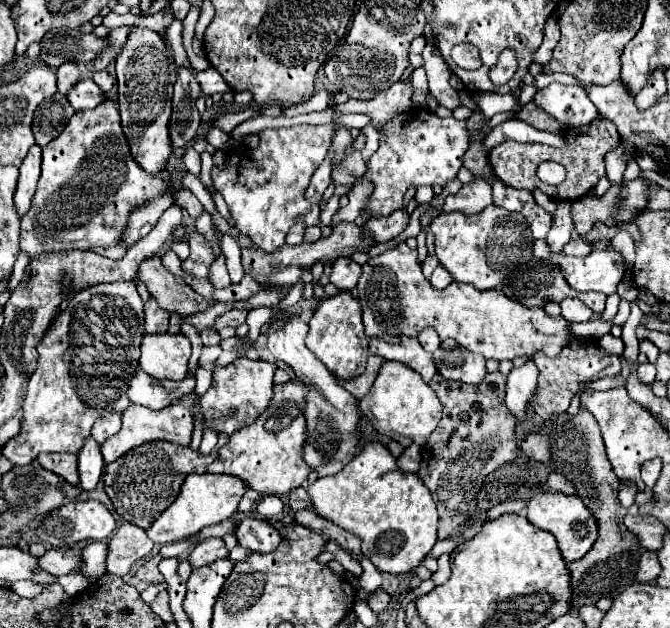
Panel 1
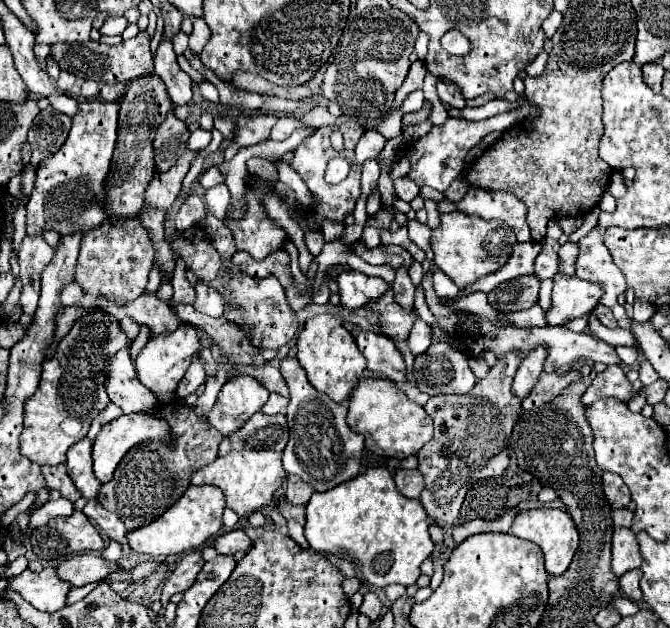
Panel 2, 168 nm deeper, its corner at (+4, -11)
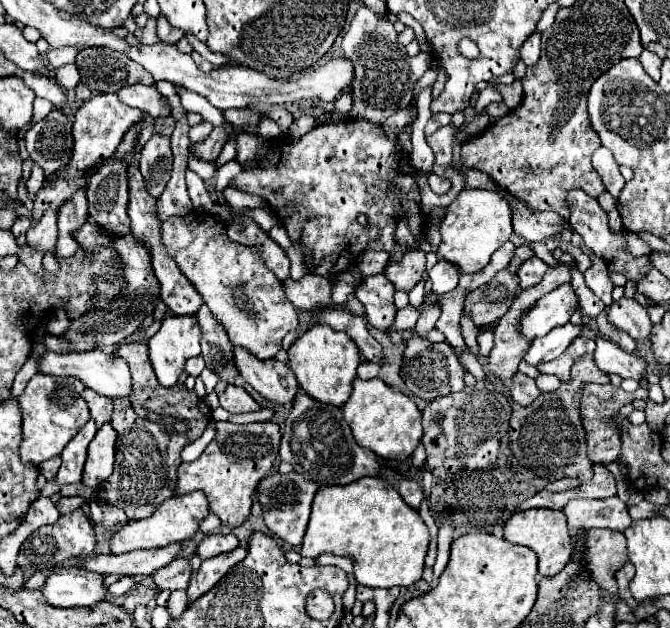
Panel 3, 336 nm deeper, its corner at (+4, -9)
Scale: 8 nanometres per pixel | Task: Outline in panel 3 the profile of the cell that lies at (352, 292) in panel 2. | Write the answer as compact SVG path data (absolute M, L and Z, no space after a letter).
M367 276L363 282L355 288L357 300L367 310L367 322L379 330L387 330L393 324L395 318L395 306L393 306L393 292L395 286L383 276Z

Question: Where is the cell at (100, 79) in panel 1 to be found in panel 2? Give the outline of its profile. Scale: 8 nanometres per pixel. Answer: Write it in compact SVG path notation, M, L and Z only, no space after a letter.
M105 84L101 88L101 98L107 100L107 102L119 102L123 98L123 94L125 94L125 86L109 86L109 84Z

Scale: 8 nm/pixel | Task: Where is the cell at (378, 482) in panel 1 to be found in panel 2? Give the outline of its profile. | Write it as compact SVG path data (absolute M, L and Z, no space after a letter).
M369 468L347 484L339 484L327 492L315 492L307 504L307 524L305 538L315 552L331 552L339 556L349 556L355 568L361 572L365 582L375 588L385 588L389 584L415 584L421 576L419 566L433 552L433 542L427 530L427 512L419 500L407 500L393 482L393 476L385 468Z

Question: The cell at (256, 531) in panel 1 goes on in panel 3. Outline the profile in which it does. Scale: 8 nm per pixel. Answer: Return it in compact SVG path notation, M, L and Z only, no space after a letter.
M211 534L211 536L205 536L205 540L199 544L197 554L201 556L201 560L205 560L205 558L231 552L237 546L239 546L239 540L233 534Z

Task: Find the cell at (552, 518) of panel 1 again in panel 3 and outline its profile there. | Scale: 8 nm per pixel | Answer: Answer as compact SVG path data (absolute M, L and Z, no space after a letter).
M531 508L531 510L521 510L521 512L513 514L505 524L505 540L513 542L513 544L529 546L539 558L539 574L543 574L543 576L559 574L573 554L571 528L567 524L563 510Z

